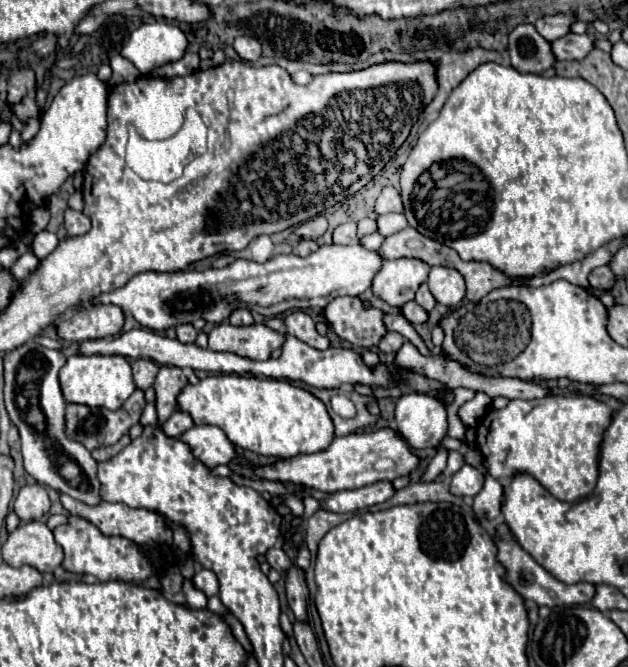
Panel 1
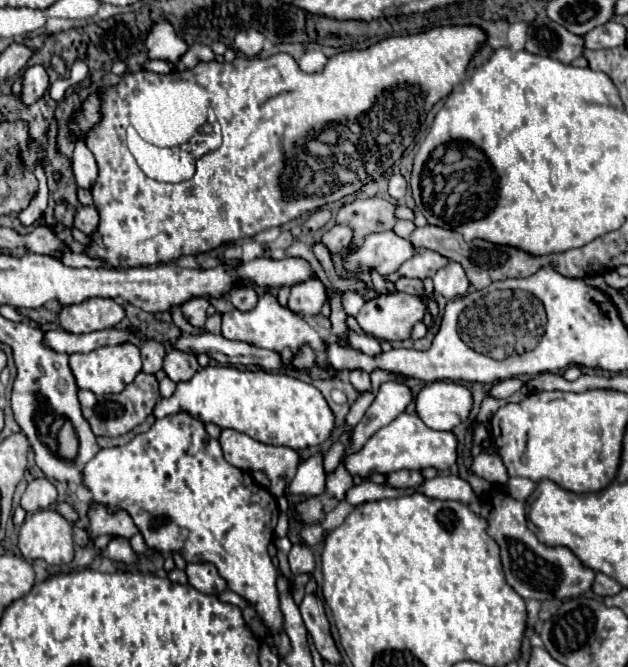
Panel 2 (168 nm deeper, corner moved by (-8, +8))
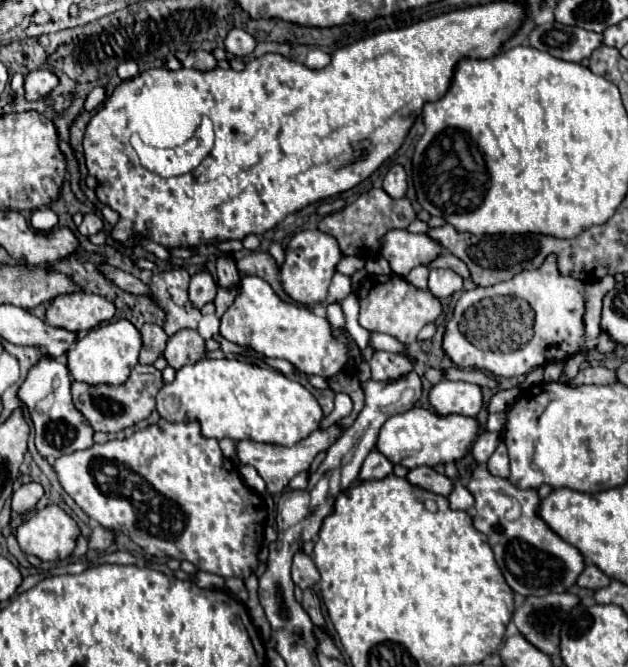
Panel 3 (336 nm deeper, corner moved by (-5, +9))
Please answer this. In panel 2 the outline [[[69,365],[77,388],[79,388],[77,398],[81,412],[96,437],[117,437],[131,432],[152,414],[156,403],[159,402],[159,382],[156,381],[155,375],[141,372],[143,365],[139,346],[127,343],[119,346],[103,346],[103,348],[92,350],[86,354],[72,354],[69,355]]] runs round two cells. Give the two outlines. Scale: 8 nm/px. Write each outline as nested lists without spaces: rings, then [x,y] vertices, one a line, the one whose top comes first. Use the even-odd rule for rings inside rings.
[[[120,344],[119,346],[103,346],[92,352],[69,355],[69,365],[72,369],[76,385],[79,390],[88,390],[93,394],[103,395],[119,393],[124,387],[134,382],[136,375],[142,370],[141,352],[134,344]]]
[[[139,372],[134,382],[124,387],[123,392],[97,395],[88,390],[79,390],[77,398],[81,412],[96,437],[123,436],[141,425],[144,419],[152,414],[156,403],[159,402],[159,382],[156,381],[155,375]]]

